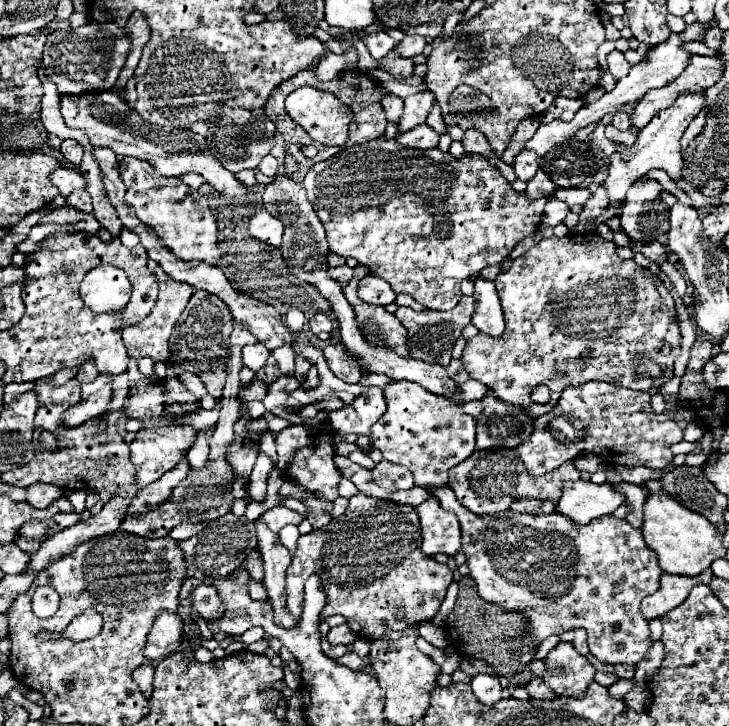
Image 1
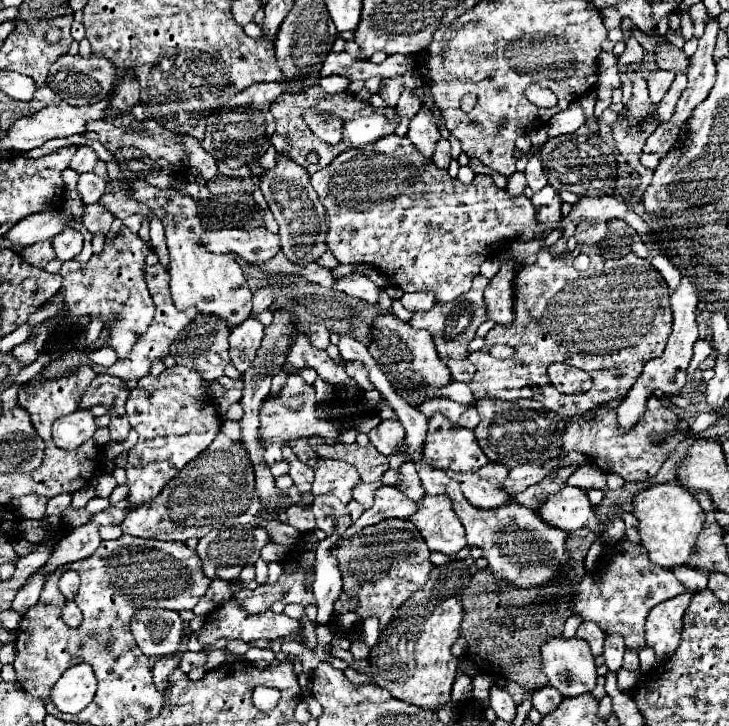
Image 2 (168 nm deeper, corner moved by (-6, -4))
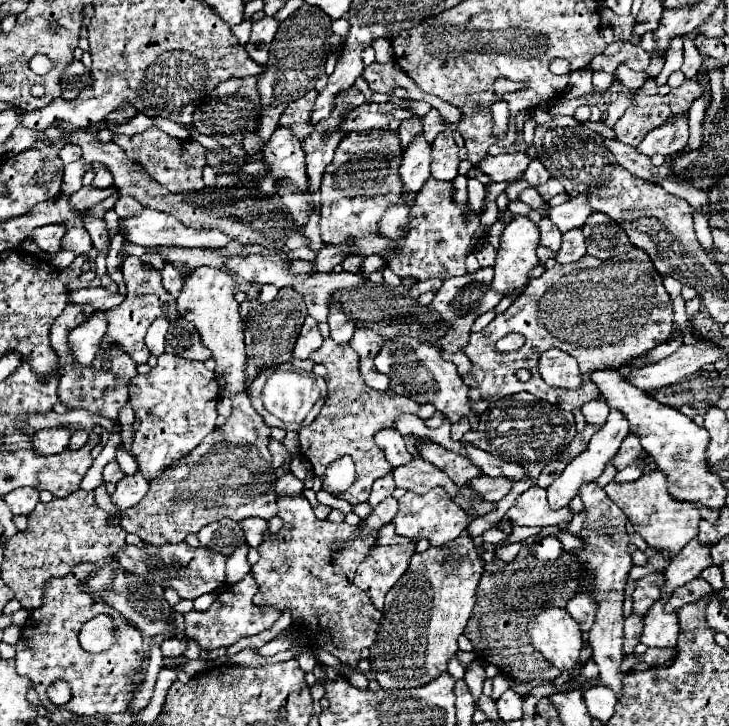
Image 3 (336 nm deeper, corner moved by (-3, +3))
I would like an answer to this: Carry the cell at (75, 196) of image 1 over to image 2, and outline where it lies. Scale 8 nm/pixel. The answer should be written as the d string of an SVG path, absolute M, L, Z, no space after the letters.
M86 204L84 208L84 218L82 224L90 234L108 234L110 224L114 222L114 216L100 204Z

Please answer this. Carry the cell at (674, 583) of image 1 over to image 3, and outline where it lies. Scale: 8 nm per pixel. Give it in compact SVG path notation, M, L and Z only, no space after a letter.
M655 601L655 605L645 615L645 625L641 633L641 643L647 647L675 647L679 633L677 611L667 613L665 601Z

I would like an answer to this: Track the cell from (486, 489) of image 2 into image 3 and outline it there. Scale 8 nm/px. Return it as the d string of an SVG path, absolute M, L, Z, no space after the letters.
M421 439L423 441L423 453L421 457L429 463L433 463L435 467L439 467L441 471L445 471L455 485L461 485L461 487L469 487L471 479L479 477L483 471L479 471L475 465L471 465L463 455L459 453L453 453L437 443L431 443L429 439Z

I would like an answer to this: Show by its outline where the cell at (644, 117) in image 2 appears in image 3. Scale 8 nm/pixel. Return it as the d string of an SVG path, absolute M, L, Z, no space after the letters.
M685 79L683 85L679 85L677 89L671 89L669 95L645 95L641 91L637 91L631 97L631 105L627 107L627 111L619 117L619 121L613 125L615 131L615 139L621 143L627 143L631 147L637 147L641 143L641 139L647 135L647 131L651 131L657 125L663 125L667 119L679 115L679 113L687 113L687 109L691 107L691 103L701 95L701 87L695 79Z

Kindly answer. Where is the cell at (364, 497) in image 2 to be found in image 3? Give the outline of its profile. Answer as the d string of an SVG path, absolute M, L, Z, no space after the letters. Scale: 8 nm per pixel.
M389 473L389 475L385 475L385 477L381 477L381 479L377 479L377 481L373 483L373 489L371 489L371 495L369 495L367 503L369 503L371 507L375 507L375 505L381 503L385 497L389 497L389 495L393 493L393 489L395 489L395 483L393 483L393 475Z

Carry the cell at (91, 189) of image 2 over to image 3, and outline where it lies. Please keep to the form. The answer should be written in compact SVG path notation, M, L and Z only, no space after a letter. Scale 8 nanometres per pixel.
M99 169L95 173L95 179L91 183L93 187L99 187L99 189L105 189L105 187L111 187L113 185L113 175L107 171L107 169Z

